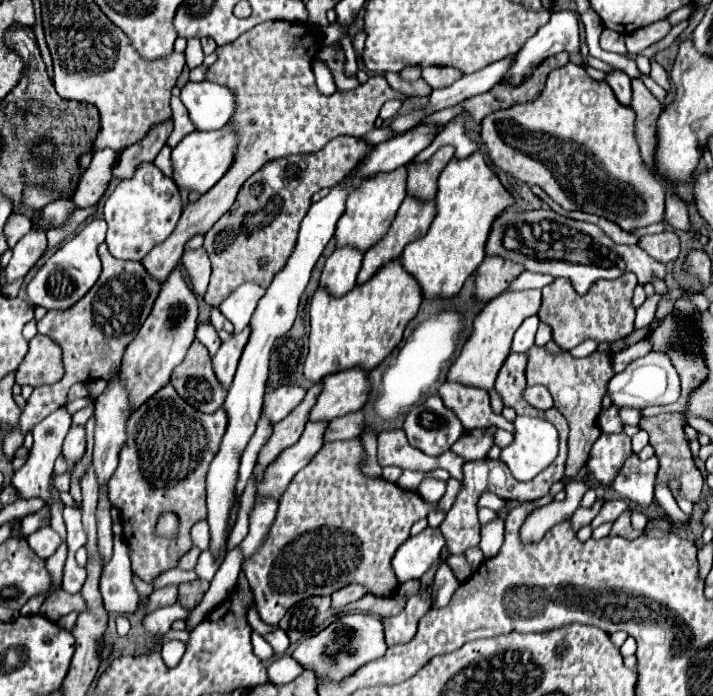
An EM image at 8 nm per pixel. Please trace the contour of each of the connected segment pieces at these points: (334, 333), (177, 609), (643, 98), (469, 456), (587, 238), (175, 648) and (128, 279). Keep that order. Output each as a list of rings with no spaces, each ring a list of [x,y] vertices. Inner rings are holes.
[[[400,259],[382,265],[372,279],[354,285],[346,295],[332,297],[326,287],[318,287],[310,303],[310,351],[304,363],[304,377],[320,381],[326,375],[362,367],[372,371],[400,343],[404,327],[416,317],[420,303],[420,285],[406,273]]]
[[[170,605],[170,607],[162,607],[148,613],[144,619],[144,627],[150,633],[166,633],[174,621],[186,619],[186,617],[188,617],[188,611],[182,605]]]
[[[632,81],[632,109],[636,111],[636,135],[644,163],[652,165],[652,149],[656,149],[656,117],[660,115],[660,103],[644,87],[642,81]]]
[[[474,429],[474,431],[466,431],[454,445],[452,451],[460,457],[464,457],[466,461],[476,461],[476,459],[484,459],[488,449],[494,445],[494,431],[496,429]]]
[[[508,209],[492,225],[492,233],[486,243],[486,255],[502,255],[514,263],[524,265],[528,271],[550,273],[564,277],[572,283],[578,295],[588,293],[592,283],[598,279],[618,279],[622,273],[632,271],[638,277],[638,285],[652,283],[654,279],[666,277],[666,265],[654,261],[640,245],[618,245],[598,225],[574,221],[554,211],[528,211]]]
[[[168,641],[168,643],[164,643],[164,647],[162,647],[162,659],[164,659],[164,663],[168,667],[176,667],[180,663],[182,655],[184,653],[182,653],[182,643],[180,641]]]
[[[104,243],[98,247],[98,255],[102,261],[102,275],[96,281],[96,285],[72,309],[48,311],[46,317],[36,323],[40,335],[48,335],[52,341],[56,341],[62,347],[66,373],[62,381],[58,381],[56,385],[44,385],[44,387],[34,389],[20,417],[20,429],[24,433],[28,433],[32,425],[48,417],[48,413],[62,407],[66,403],[68,389],[74,383],[86,383],[86,381],[110,377],[112,369],[120,365],[124,349],[130,345],[130,341],[138,333],[140,325],[148,317],[158,297],[158,291],[162,285],[148,275],[142,263],[122,261],[122,259],[112,257]]]

